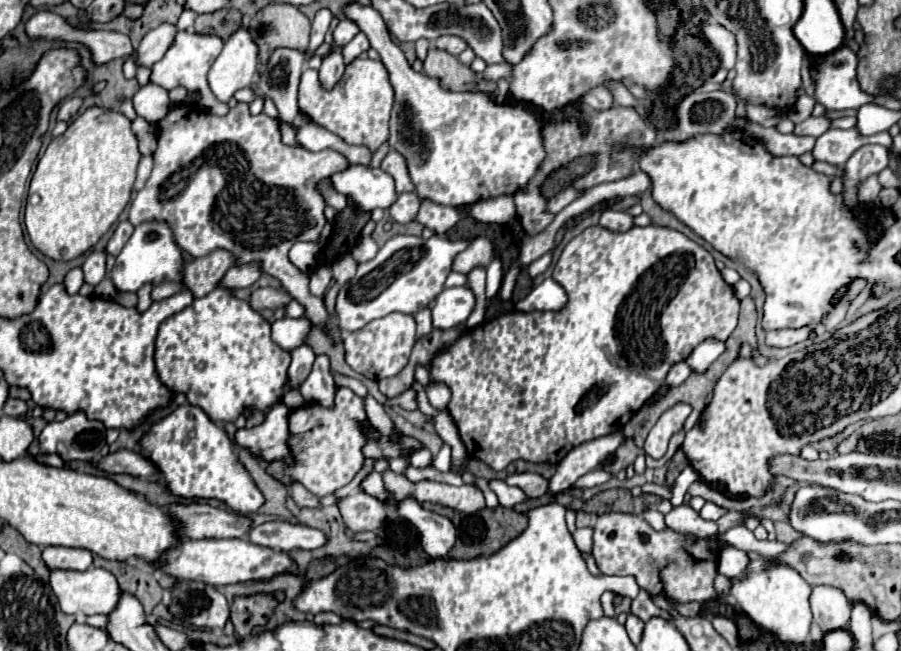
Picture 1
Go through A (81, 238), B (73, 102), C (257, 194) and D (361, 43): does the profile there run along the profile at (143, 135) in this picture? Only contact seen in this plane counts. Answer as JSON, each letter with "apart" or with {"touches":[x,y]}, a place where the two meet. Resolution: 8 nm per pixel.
{"A":{"touches":[137,138]},"B":"apart","C":{"touches":[157,144]},"D":"apart"}

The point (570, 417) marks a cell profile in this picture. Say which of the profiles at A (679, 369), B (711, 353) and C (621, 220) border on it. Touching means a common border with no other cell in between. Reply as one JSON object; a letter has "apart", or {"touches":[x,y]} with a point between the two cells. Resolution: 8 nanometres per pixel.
{"A":{"touches":[669,370]},"B":{"touches":[702,341]},"C":{"touches":[615,231]}}

